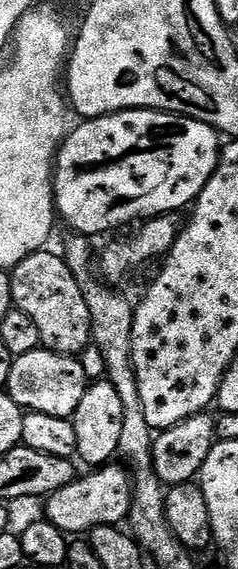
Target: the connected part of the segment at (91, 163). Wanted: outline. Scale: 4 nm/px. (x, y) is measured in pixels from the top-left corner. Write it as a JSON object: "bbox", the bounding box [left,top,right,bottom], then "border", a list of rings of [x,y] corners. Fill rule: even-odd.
{"bbox":[54,110,222,236],"border":[[[120,110],[116,114],[107,114],[101,118],[90,118],[79,123],[81,126],[71,131],[61,142],[59,151],[54,159],[54,201],[56,213],[61,223],[69,226],[69,231],[80,236],[104,234],[107,230],[116,230],[127,222],[139,223],[141,220],[156,218],[161,214],[183,211],[195,203],[196,198],[206,188],[210,176],[216,171],[220,162],[222,138],[210,124],[202,124],[193,118],[184,118],[180,114],[165,114],[163,110]]]}

